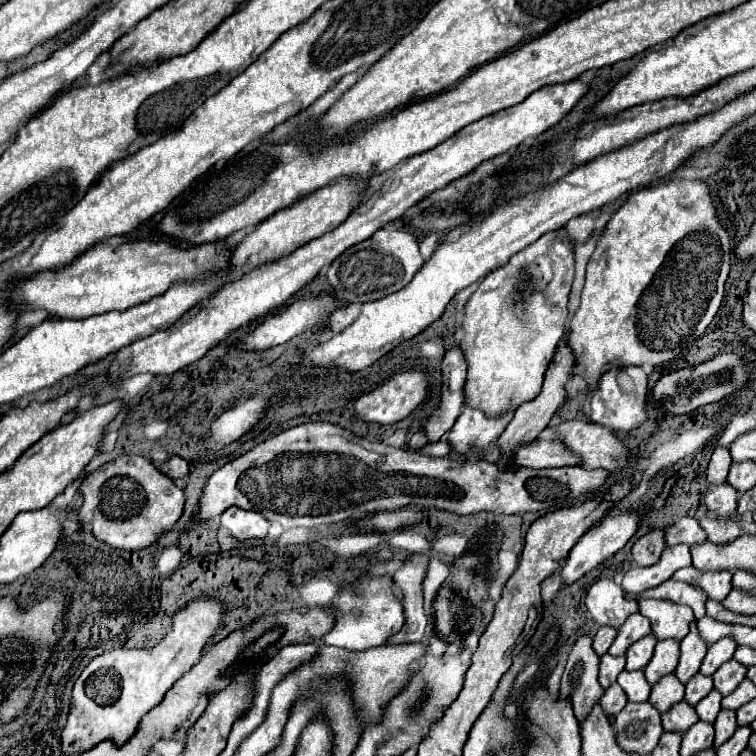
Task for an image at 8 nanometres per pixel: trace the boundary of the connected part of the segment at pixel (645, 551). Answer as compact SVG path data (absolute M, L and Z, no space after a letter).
M651 530L649 534L645 534L643 538L639 538L633 548L633 562L637 566L651 566L659 560L661 552L665 548L665 540L663 540L663 530Z

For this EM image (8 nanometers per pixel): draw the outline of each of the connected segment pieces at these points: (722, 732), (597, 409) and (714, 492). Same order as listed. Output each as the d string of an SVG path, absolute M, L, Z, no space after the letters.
M721 710L715 720L715 748L719 748L723 742L727 742L735 730L737 730L735 710Z
M641 368L609 370L601 376L599 388L591 394L591 422L611 428L615 432L631 432L647 420L647 394L649 382Z
M727 482L713 484L705 496L705 504L715 516L729 516L729 512L735 512L737 508L737 492Z

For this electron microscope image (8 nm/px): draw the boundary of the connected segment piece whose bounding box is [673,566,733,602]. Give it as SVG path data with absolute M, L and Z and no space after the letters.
M687 566L687 568L681 568L673 574L675 580L681 580L681 582L689 582L689 584L695 584L695 586L701 586L709 598L713 600L725 600L727 592L731 592L731 578L733 578L733 572L703 572L703 570L697 570L693 566Z

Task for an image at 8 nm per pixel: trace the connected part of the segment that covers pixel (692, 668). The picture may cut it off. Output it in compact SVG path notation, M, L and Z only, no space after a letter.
M693 620L693 624L689 626L689 634L681 640L681 658L679 658L679 664L675 668L675 676L683 684L687 684L687 680L699 672L701 662L705 658L705 650L707 650L707 644L699 636L697 620Z

